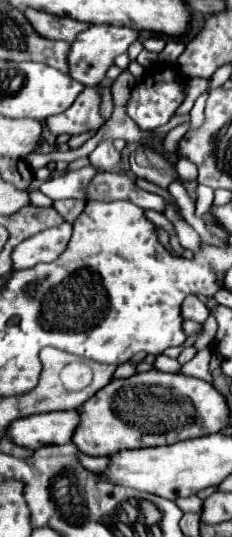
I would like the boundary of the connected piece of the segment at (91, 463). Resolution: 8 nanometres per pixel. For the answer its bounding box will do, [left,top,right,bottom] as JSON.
[79,454,107,472]

